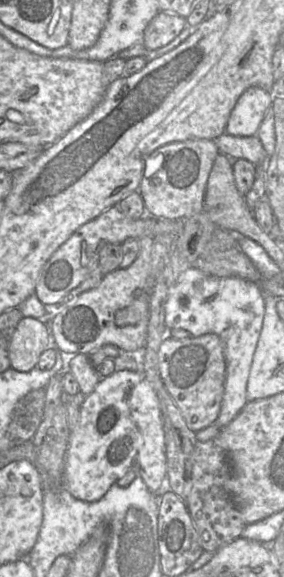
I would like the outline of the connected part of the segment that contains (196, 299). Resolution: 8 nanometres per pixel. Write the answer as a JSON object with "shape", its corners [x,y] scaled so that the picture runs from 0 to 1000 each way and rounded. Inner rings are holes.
{"shape":[[[694,463],[641,471],[592,501],[581,563],[595,572],[648,570],[673,582],[754,577],[782,591],[796,629],[789,683],[761,731],[690,749],[704,764],[750,763],[870,698],[866,674],[933,544],[930,508],[905,490],[842,480],[754,480]]]}

